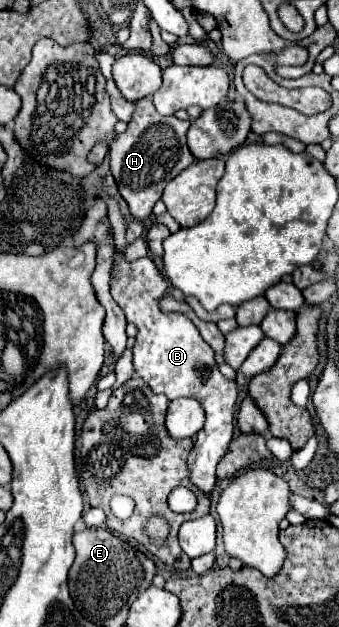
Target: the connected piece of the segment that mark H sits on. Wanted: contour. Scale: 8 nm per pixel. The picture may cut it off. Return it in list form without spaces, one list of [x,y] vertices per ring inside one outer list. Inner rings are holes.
[[[143,98],[137,102],[127,130],[117,134],[117,138],[111,142],[111,172],[117,182],[119,194],[129,204],[135,220],[145,222],[151,216],[155,202],[161,198],[167,182],[171,182],[181,170],[195,162],[195,156],[187,146],[189,124],[189,120],[177,120],[175,116],[157,114],[153,102],[149,98]]]

